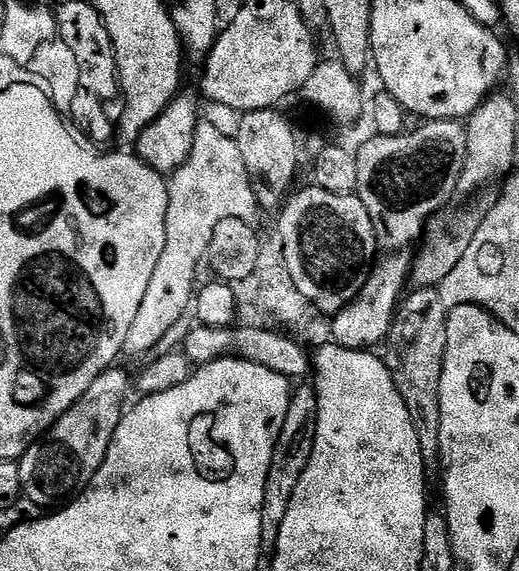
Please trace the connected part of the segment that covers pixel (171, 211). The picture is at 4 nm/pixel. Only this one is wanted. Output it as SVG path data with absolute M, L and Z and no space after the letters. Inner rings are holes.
M205 122L197 123L196 133L194 134L194 146L190 150L190 154L186 158L186 162L178 171L171 173L170 179L167 181L168 185L168 205L166 206L166 250L162 250L162 258L158 258L158 267L154 270L154 275L150 278L150 286L146 286L146 298L142 298L142 306L138 306L138 315L134 318L134 322L130 325L130 334L126 334L126 342L124 343L124 352L127 355L140 356L143 352L148 352L151 348L156 348L164 340L164 335L179 322L184 316L184 311L188 308L188 303L193 303L194 294L192 298L192 283L196 280L196 271L199 270L200 264L205 263L208 255L208 247L210 246L210 238L214 234L214 230L218 226L218 222L222 222L226 218L238 218L239 220L251 221L252 215L258 212L258 205L254 198L254 192L248 181L246 174L246 166L242 162L242 154L238 150L235 139L227 137L221 131L214 130L214 126Z

